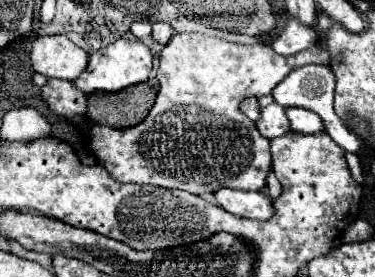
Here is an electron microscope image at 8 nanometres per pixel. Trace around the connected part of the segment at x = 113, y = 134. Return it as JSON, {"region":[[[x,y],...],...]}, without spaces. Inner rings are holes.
{"region":[[[177,33],[161,51],[161,65],[157,73],[159,93],[155,105],[151,107],[149,115],[133,127],[113,129],[107,125],[89,123],[85,93],[79,91],[71,81],[47,79],[47,85],[41,87],[41,97],[47,103],[49,111],[77,127],[87,151],[97,159],[97,165],[105,167],[109,175],[119,183],[149,183],[167,189],[183,189],[197,195],[213,193],[223,187],[241,191],[261,191],[267,185],[267,171],[271,167],[269,139],[265,139],[257,131],[255,123],[243,115],[243,111],[239,109],[241,101],[249,95],[271,93],[273,87],[285,79],[285,75],[289,75],[293,69],[301,65],[329,65],[329,61],[329,53],[319,45],[283,57],[277,55],[269,45],[237,45],[201,33]]]}

